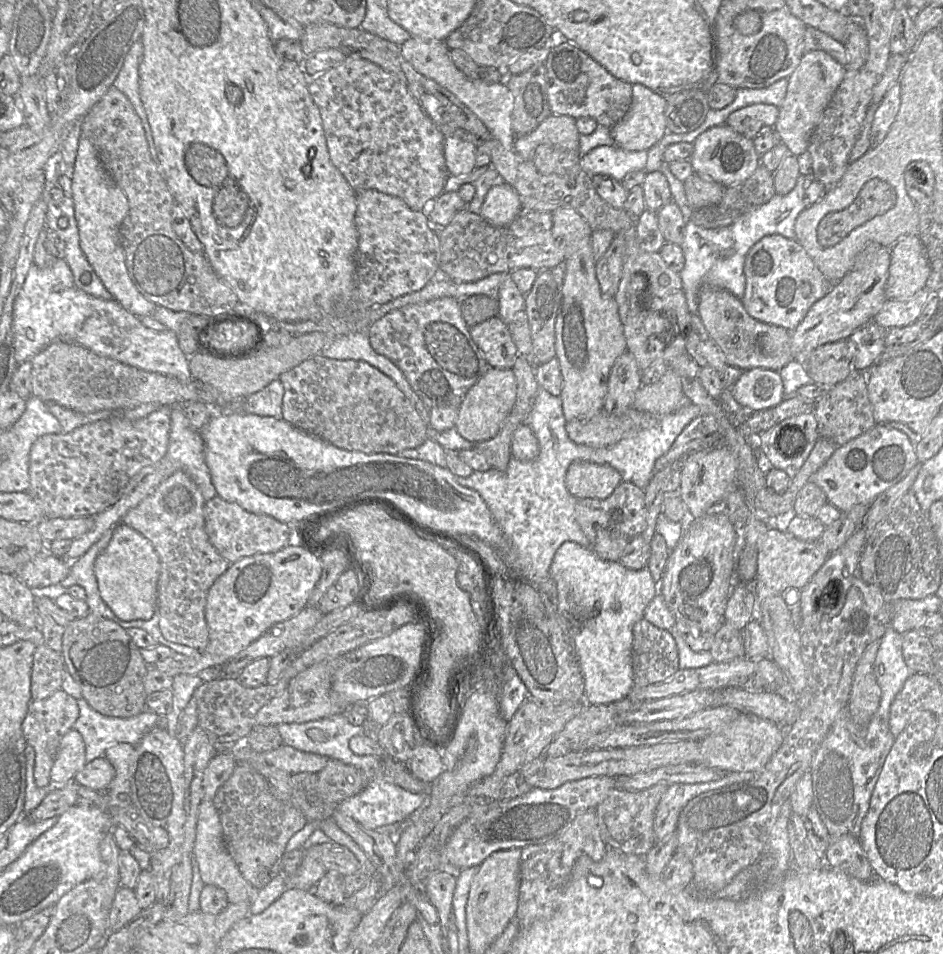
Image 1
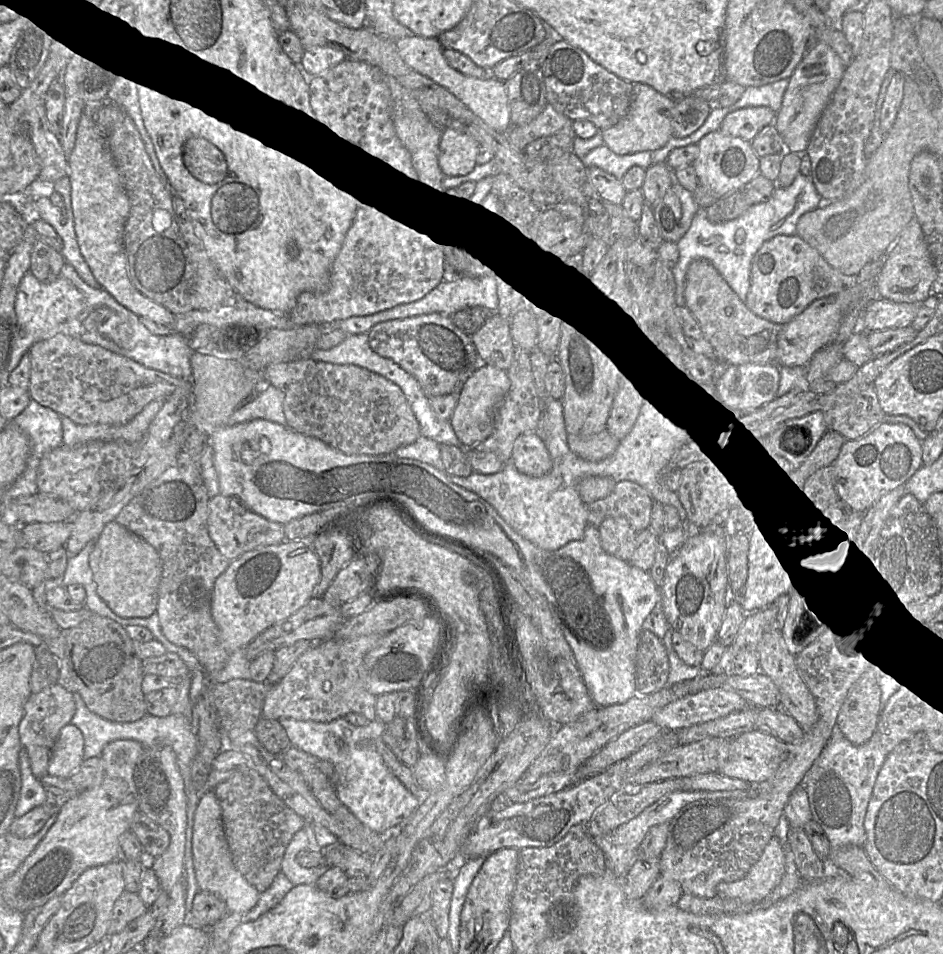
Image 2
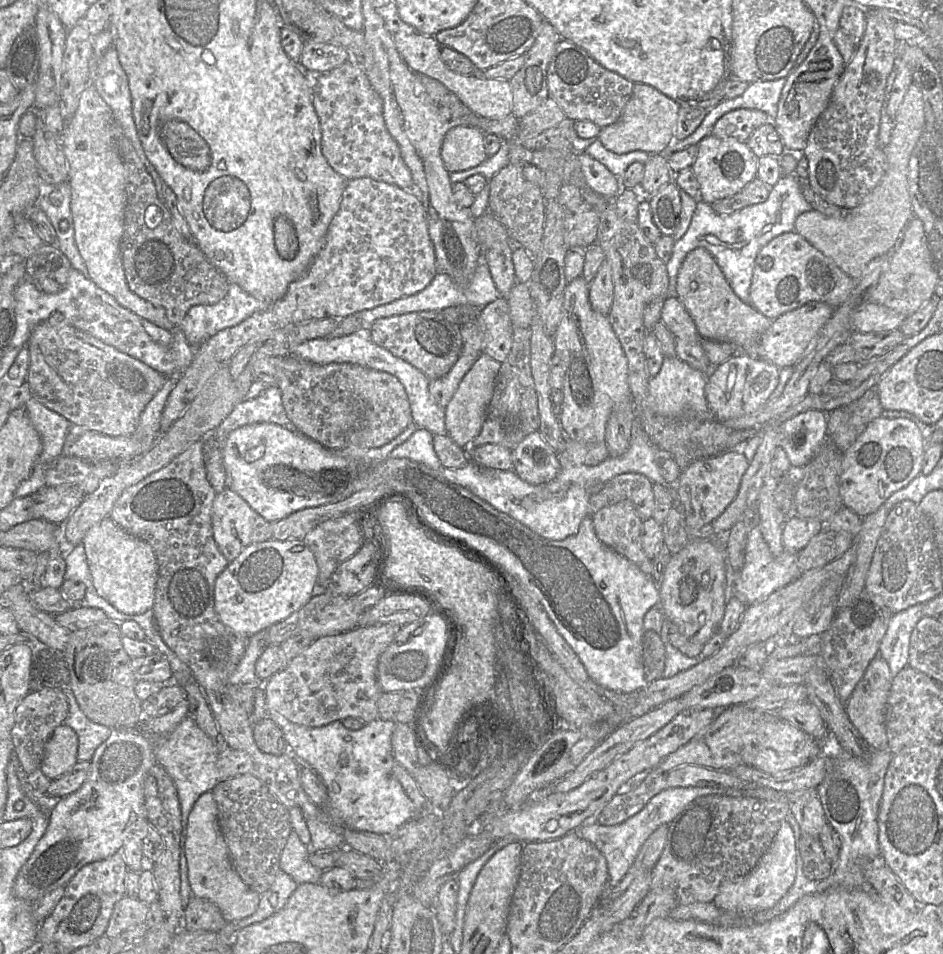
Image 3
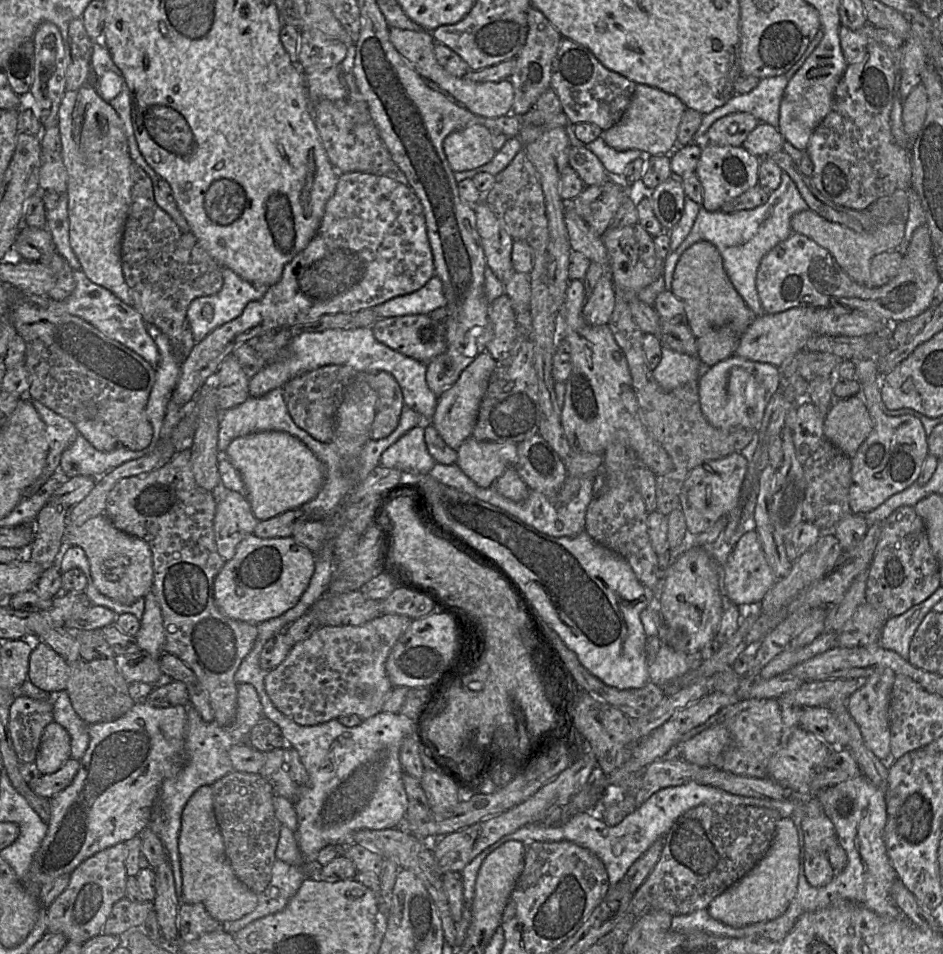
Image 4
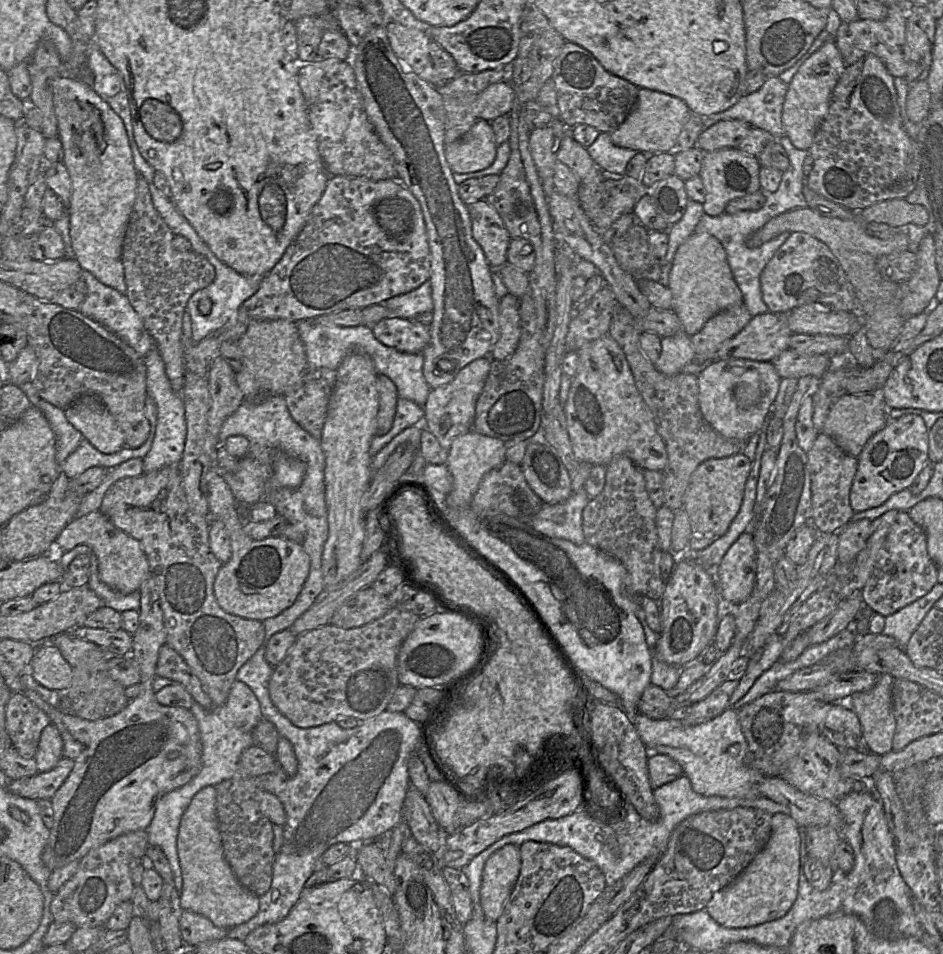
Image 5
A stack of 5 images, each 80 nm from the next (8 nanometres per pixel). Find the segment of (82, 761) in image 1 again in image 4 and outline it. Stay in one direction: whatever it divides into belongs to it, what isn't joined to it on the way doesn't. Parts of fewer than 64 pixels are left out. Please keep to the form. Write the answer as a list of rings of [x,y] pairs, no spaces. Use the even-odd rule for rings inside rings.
[[[52,721],[42,733],[35,763],[42,774],[50,774],[70,758],[71,737],[63,726]]]

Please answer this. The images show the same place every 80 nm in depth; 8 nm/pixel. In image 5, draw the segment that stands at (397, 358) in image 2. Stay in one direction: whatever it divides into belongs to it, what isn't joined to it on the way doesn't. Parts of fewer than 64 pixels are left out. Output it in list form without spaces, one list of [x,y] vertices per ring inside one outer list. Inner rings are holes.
[[[385,318],[369,327],[378,341],[404,353],[420,354],[430,341],[429,326],[414,319]]]

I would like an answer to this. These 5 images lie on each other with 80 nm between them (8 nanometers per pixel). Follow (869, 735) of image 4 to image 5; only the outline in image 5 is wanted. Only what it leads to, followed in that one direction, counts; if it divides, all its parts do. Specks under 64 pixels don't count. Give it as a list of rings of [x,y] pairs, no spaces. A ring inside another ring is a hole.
[[[881,674],[872,689],[855,692],[846,701],[860,720],[864,750],[879,756],[892,751],[896,728],[892,702],[893,681],[891,675]]]

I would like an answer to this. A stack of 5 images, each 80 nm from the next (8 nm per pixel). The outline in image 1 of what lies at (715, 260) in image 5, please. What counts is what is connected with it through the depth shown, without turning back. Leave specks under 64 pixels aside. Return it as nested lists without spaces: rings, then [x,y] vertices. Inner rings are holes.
[[[702,286],[699,291],[698,315],[708,335],[724,354],[728,366],[741,370],[763,368],[779,371],[793,360],[791,332],[752,318],[747,314],[741,300],[725,289]]]

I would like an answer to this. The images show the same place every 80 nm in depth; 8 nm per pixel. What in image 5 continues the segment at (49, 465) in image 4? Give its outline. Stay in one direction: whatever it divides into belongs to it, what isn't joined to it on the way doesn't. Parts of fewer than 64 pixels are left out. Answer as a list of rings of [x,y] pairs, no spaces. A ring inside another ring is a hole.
[[[42,399],[38,402],[37,407],[43,413],[55,434],[55,460],[60,465],[77,449],[84,436],[67,421],[63,409]]]

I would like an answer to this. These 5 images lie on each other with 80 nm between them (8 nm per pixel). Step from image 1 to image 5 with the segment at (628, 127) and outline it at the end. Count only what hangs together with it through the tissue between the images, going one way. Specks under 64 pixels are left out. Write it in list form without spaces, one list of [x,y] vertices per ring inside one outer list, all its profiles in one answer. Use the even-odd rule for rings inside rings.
[[[639,88],[633,109],[623,123],[610,133],[611,140],[618,147],[638,152],[669,153],[669,150],[676,145],[677,138],[690,113],[687,105],[677,97]]]

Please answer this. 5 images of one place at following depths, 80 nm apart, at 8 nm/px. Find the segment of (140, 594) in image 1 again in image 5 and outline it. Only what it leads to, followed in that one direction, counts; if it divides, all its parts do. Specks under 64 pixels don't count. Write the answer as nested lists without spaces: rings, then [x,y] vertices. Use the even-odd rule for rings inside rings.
[[[99,511],[71,520],[56,538],[55,545],[62,552],[70,551],[77,545],[88,546],[96,556],[101,582],[122,594],[139,591],[143,582],[150,576],[149,563],[140,543],[116,528],[107,516]]]

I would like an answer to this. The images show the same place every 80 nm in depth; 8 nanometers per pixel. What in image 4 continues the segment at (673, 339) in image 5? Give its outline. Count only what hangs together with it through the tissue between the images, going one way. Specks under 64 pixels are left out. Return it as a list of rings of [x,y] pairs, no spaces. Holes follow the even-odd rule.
[[[662,345],[661,360],[653,370],[653,376],[660,387],[670,391],[686,383],[698,382],[700,363],[697,356],[682,354]]]

